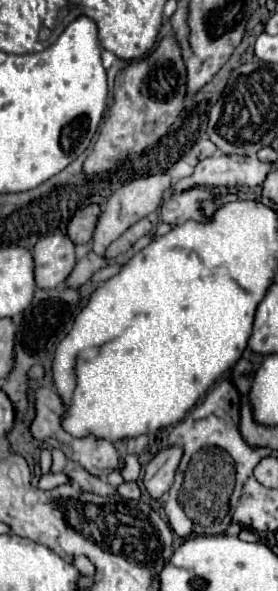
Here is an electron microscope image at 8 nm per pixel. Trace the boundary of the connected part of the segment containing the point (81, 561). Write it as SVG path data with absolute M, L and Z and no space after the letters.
M84 555L76 557L76 559L72 561L72 565L74 565L82 575L94 575L94 573L96 573L96 567L94 567L94 565L90 563L90 559L84 557Z

